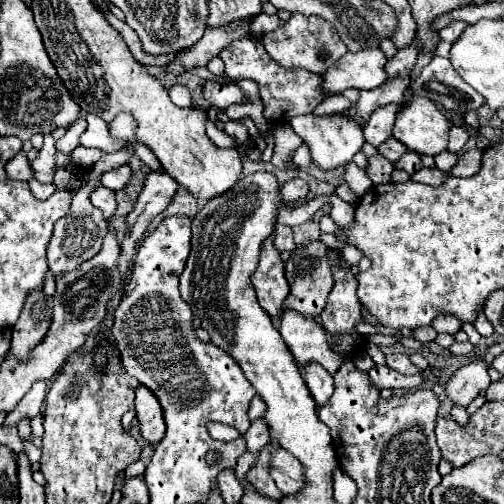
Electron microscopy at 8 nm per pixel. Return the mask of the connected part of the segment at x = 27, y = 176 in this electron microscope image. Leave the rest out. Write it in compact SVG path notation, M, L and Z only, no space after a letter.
M23 150L19 152L19 156L13 156L13 160L5 164L5 172L11 180L31 180L33 178L33 170Z

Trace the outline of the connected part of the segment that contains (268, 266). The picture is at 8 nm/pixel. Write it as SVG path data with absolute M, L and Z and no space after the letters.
M273 234L261 244L259 266L251 276L253 288L261 308L271 316L275 328L279 326L281 306L289 294L289 284L285 280L285 264L281 252L273 246Z

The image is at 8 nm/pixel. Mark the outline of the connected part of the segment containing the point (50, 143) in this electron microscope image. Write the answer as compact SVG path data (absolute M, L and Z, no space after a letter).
M45 136L45 144L39 150L39 156L31 162L31 166L35 170L35 180L37 182L41 182L41 184L51 184L53 182L53 174L57 170L53 136Z

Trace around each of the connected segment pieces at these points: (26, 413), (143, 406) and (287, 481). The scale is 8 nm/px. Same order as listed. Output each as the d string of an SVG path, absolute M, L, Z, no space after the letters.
M37 382L33 384L33 388L21 398L21 402L15 406L15 410L11 410L3 422L5 428L17 428L17 424L23 420L23 418L35 418L41 408L43 408L43 402L45 402L45 390L47 390L47 384L45 382Z
M139 386L137 396L135 396L135 410L137 410L137 420L141 424L143 438L147 442L151 442L151 446L155 446L153 442L159 442L165 436L163 408L161 408L157 396L153 396L153 392L149 392L149 388Z
M283 448L273 452L269 474L283 494L293 494L303 488L303 466Z

